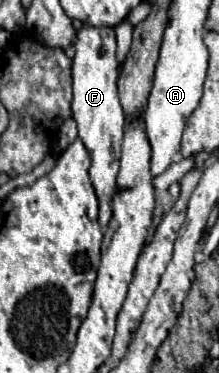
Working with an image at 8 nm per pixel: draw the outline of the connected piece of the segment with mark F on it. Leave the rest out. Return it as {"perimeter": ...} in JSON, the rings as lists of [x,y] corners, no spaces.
{"perimeter":[[[81,27],[75,39],[75,57],[73,57],[73,119],[77,121],[79,137],[91,153],[89,177],[99,197],[99,223],[105,227],[111,217],[111,195],[115,193],[121,143],[125,131],[125,115],[117,97],[117,77],[119,63],[115,57],[117,41],[113,27]]]}

